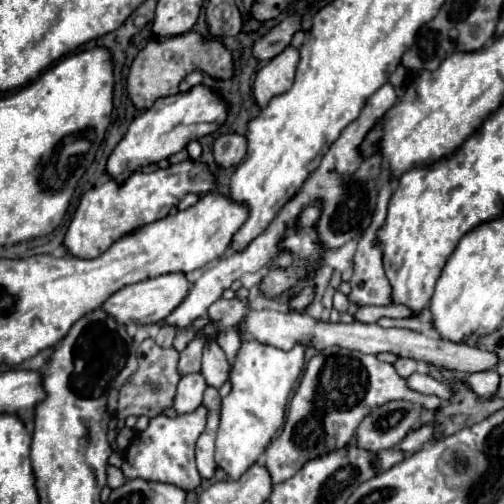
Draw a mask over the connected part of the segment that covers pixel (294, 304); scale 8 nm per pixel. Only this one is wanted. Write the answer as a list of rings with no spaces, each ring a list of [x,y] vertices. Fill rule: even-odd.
[[[308,286],[308,288],[304,288],[300,294],[292,296],[292,300],[290,300],[290,308],[296,310],[296,312],[304,312],[304,308],[312,302],[312,298],[314,298],[314,288]]]

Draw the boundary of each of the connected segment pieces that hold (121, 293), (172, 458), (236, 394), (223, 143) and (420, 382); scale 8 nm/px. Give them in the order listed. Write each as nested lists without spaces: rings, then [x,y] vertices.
[[[164,274],[160,278],[148,278],[136,284],[130,284],[122,290],[118,290],[116,294],[112,294],[104,304],[102,310],[106,314],[110,314],[118,324],[156,324],[160,322],[160,318],[166,318],[178,304],[180,298],[184,298],[184,294],[188,292],[188,280],[184,278],[184,274]]]
[[[200,406],[192,414],[168,418],[168,416],[156,416],[150,420],[148,428],[144,432],[138,432],[130,446],[124,450],[124,462],[120,466],[122,474],[126,478],[144,478],[152,482],[164,482],[174,484],[186,492],[192,492],[202,484],[202,478],[196,470],[194,462],[194,448],[198,436],[204,432],[208,410]]]
[[[250,340],[242,342],[236,354],[234,368],[230,372],[232,392],[222,400],[222,418],[220,418],[216,454],[214,454],[218,468],[222,468],[232,480],[238,480],[258,460],[258,456],[266,450],[276,430],[284,424],[284,408],[288,404],[288,398],[292,394],[296,380],[302,374],[302,368],[304,368],[304,346],[294,346],[292,350],[284,352],[284,350],[276,350],[274,346],[266,346],[260,342],[250,342]]]
[[[224,134],[214,142],[214,158],[222,168],[236,166],[246,156],[246,136]]]
[[[414,372],[410,378],[408,378],[408,388],[410,390],[416,390],[416,392],[422,392],[422,394],[436,394],[438,398],[450,398],[452,394],[452,386],[450,384],[444,384],[444,382],[438,382],[426,374],[418,374]]]

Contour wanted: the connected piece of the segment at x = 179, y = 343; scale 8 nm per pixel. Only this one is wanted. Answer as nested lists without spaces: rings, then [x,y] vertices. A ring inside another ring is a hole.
[[[188,328],[188,330],[178,330],[176,340],[174,340],[174,348],[176,348],[176,350],[184,350],[184,346],[186,346],[194,336],[196,336],[196,332],[194,332],[192,328]]]

